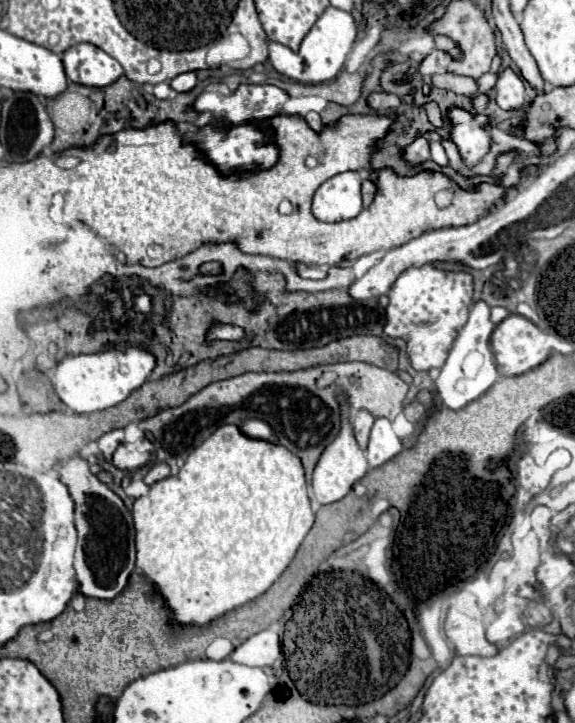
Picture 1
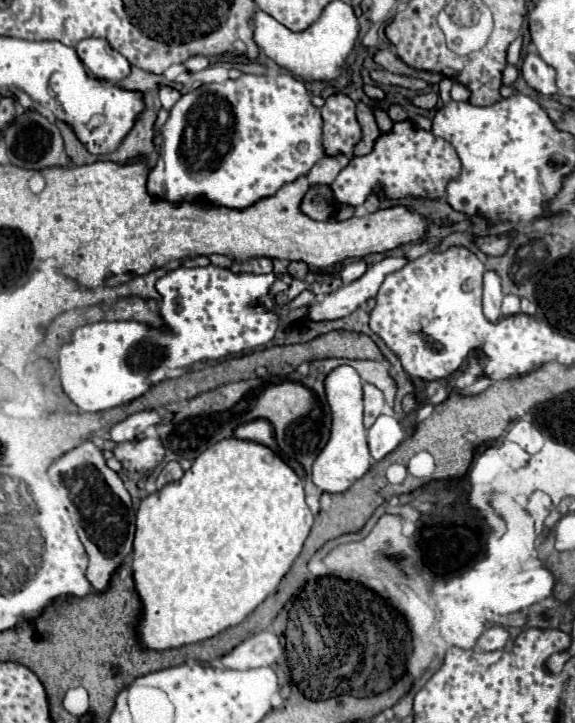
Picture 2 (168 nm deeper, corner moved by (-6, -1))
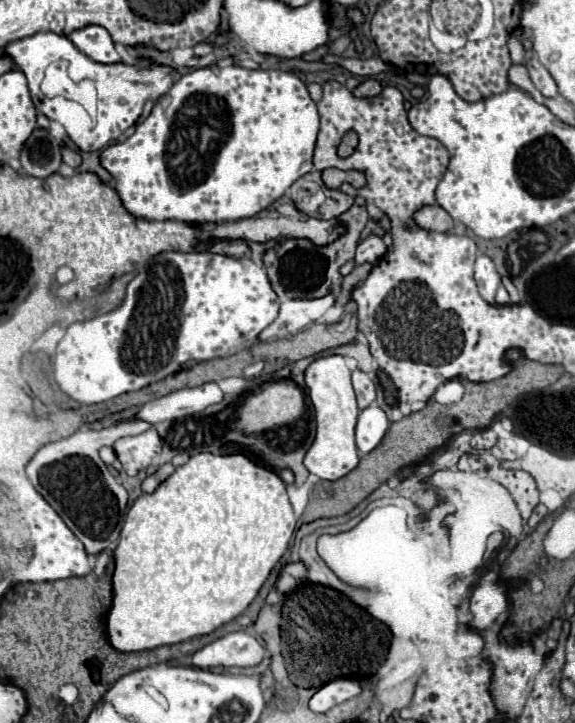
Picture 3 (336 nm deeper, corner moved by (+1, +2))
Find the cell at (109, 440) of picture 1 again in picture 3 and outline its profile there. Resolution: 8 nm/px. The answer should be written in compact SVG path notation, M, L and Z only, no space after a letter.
M205 383L201 387L191 387L191 389L179 389L175 393L169 393L165 397L153 399L145 405L139 407L133 419L147 421L151 425L193 415L197 411L203 411L205 407L219 403L223 399L223 393L217 383Z

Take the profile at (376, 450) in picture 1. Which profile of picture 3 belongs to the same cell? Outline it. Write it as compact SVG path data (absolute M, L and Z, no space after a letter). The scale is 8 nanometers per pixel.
M371 405L359 413L359 421L355 427L355 441L361 453L373 451L389 429L389 419L385 411L377 405Z

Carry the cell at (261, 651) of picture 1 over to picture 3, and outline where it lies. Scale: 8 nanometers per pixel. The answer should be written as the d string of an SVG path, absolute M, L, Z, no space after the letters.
M247 631L229 633L193 655L193 665L201 669L211 667L257 667L263 659L263 645Z

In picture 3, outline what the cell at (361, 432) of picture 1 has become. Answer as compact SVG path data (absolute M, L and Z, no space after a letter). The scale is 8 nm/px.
M355 369L353 371L353 389L357 393L359 409L365 409L375 401L375 383L373 383L371 375Z

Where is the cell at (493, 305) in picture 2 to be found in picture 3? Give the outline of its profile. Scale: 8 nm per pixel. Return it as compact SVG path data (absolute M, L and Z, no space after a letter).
M479 255L475 261L475 281L479 287L479 295L489 305L495 305L495 293L497 293L497 287L501 283L501 277L495 271L495 265L487 255Z

